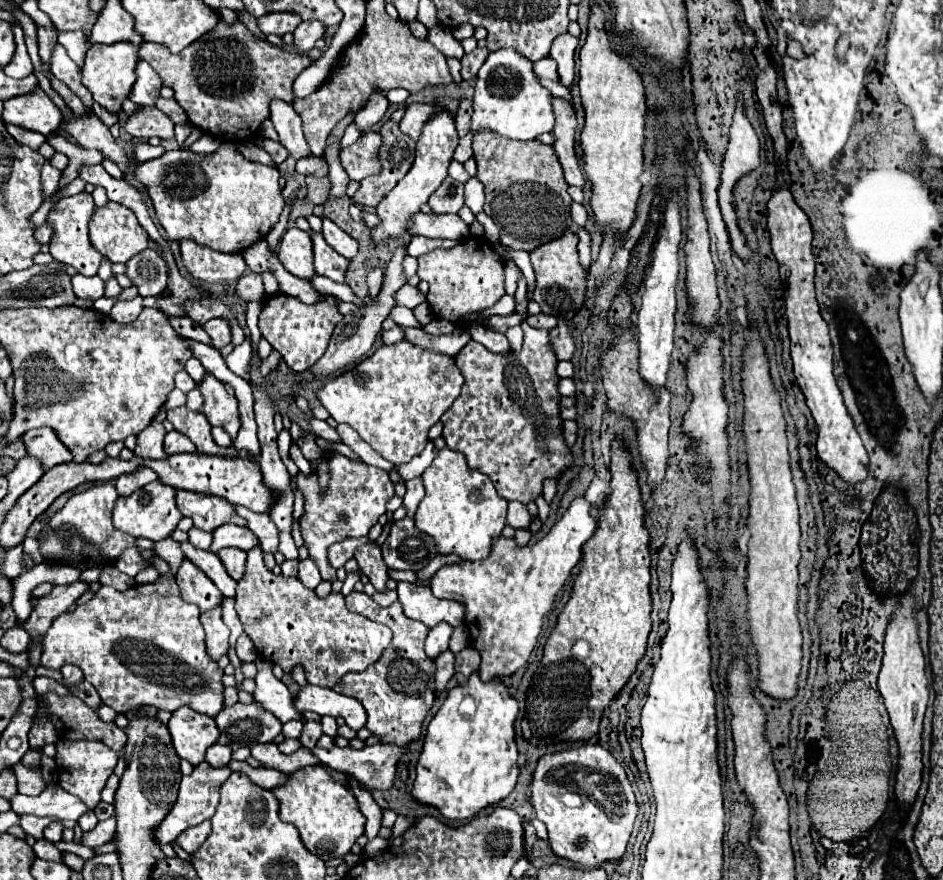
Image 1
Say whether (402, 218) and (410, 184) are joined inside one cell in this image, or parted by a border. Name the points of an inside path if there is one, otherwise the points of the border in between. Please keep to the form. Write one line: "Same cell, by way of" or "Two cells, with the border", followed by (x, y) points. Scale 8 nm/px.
Same cell, by way of (409, 201)

